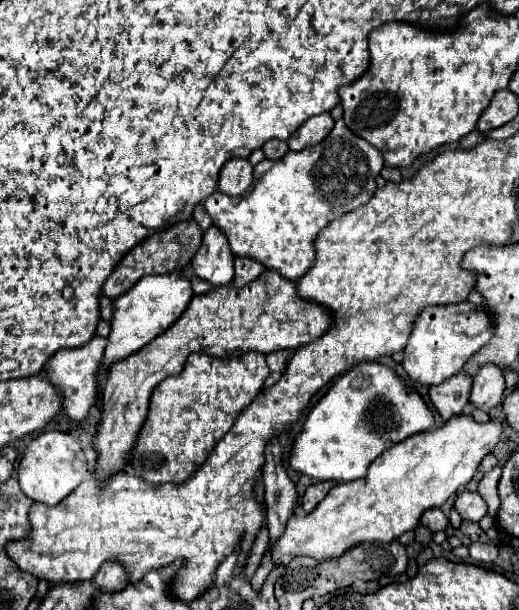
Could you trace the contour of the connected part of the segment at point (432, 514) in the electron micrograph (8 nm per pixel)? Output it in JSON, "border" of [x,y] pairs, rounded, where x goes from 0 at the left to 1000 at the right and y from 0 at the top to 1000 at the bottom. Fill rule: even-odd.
{"border":[[[827,834],[823,841],[815,841],[811,848],[811,861],[819,861],[827,870],[857,870],[865,861],[865,851],[857,848],[857,841],[850,834]]]}

